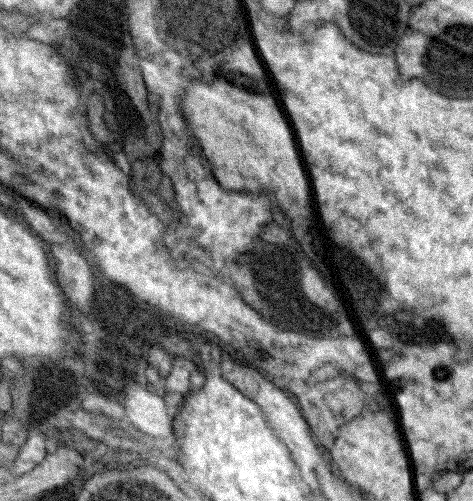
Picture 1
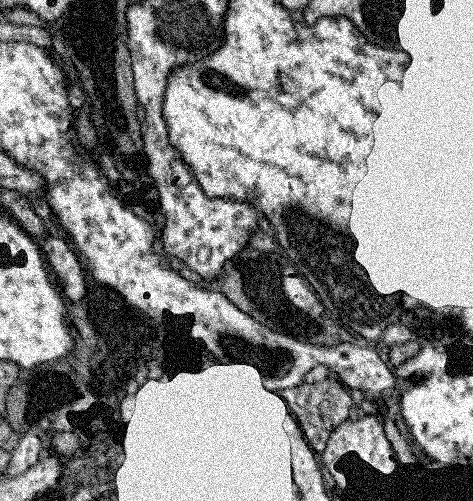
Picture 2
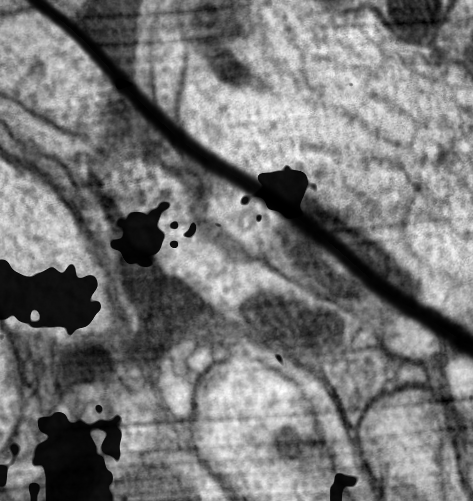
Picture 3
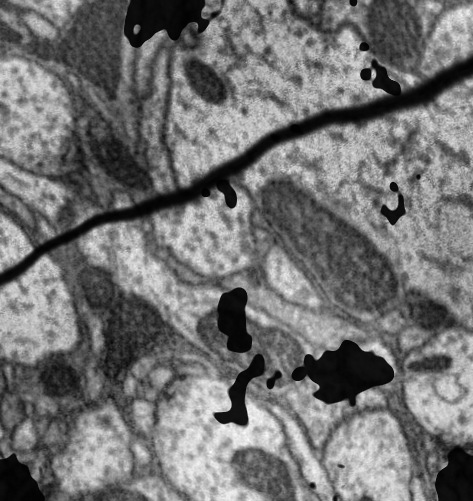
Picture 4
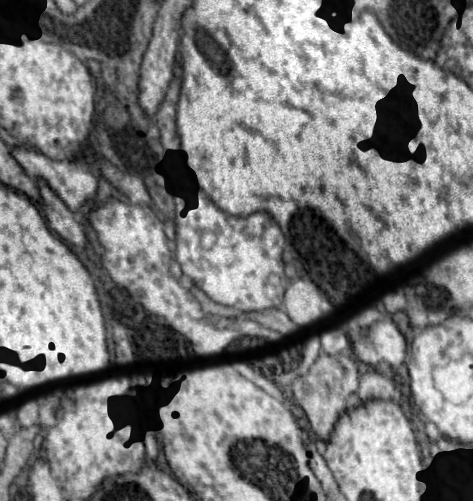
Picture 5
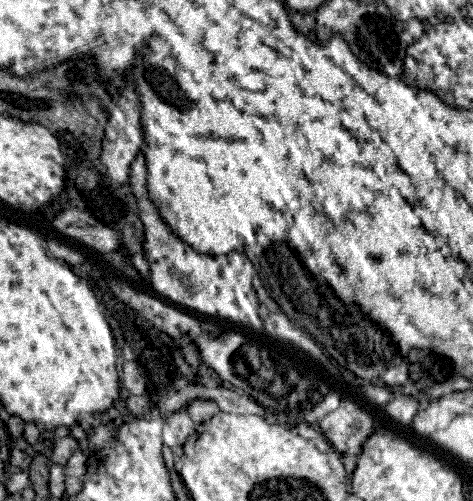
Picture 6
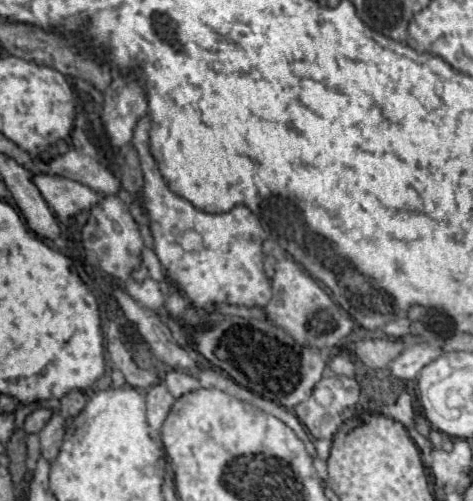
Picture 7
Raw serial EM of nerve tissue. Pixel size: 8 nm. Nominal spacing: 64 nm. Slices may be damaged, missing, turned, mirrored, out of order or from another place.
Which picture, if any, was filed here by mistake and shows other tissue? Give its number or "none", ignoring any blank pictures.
none

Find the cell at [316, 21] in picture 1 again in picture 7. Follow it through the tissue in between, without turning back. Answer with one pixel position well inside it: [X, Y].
[386, 7]

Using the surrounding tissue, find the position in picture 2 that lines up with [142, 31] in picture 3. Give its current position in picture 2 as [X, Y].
[121, 36]

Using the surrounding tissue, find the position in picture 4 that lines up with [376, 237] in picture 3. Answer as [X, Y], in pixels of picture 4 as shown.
[352, 218]

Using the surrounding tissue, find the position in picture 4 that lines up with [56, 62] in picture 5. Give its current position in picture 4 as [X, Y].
[37, 83]

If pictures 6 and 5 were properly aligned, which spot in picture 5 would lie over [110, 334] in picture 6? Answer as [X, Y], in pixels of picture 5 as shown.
[107, 312]

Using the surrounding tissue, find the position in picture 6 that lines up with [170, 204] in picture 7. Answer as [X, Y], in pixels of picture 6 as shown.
[169, 251]

